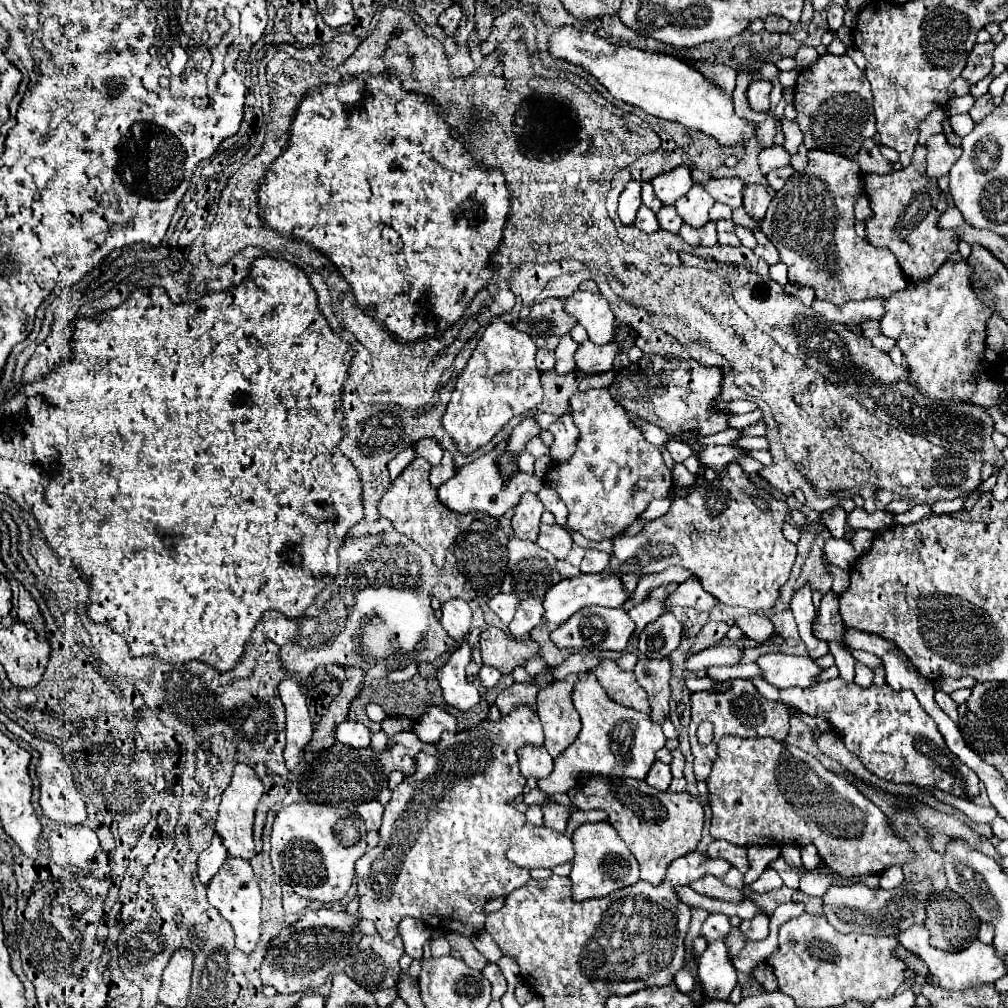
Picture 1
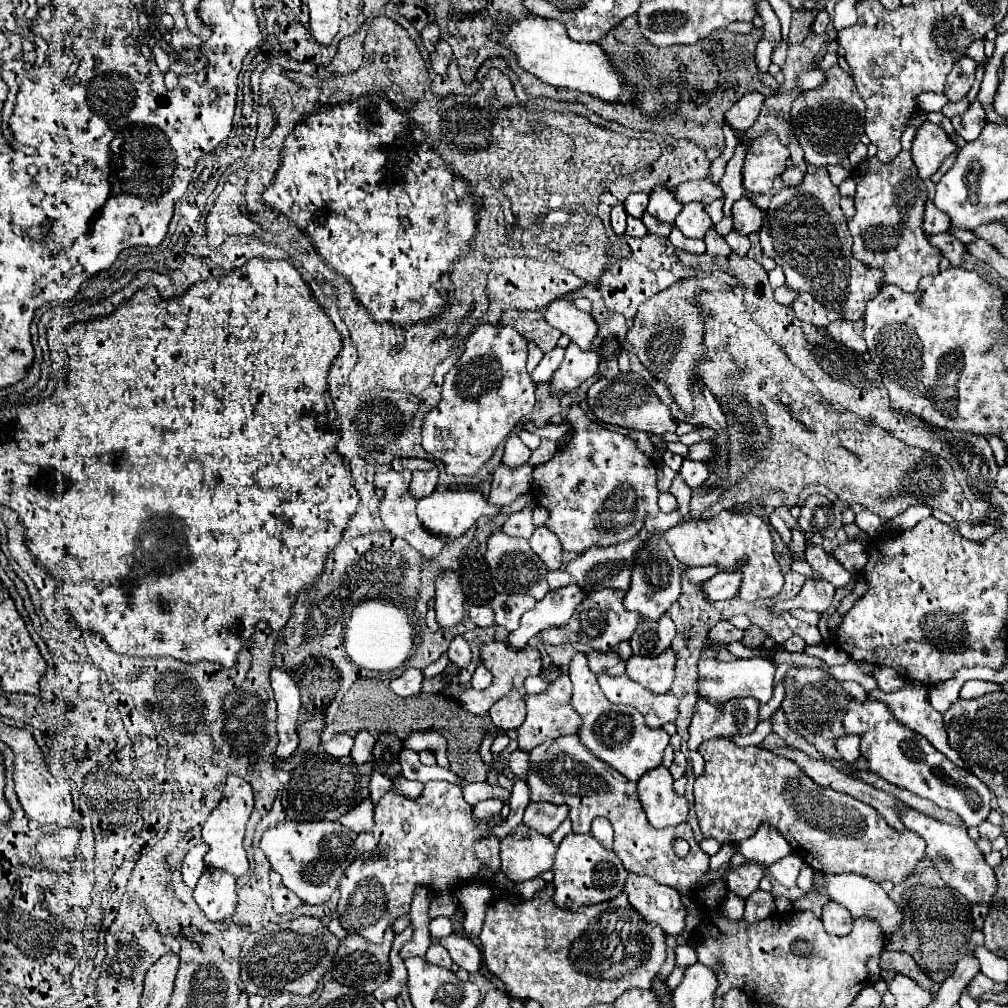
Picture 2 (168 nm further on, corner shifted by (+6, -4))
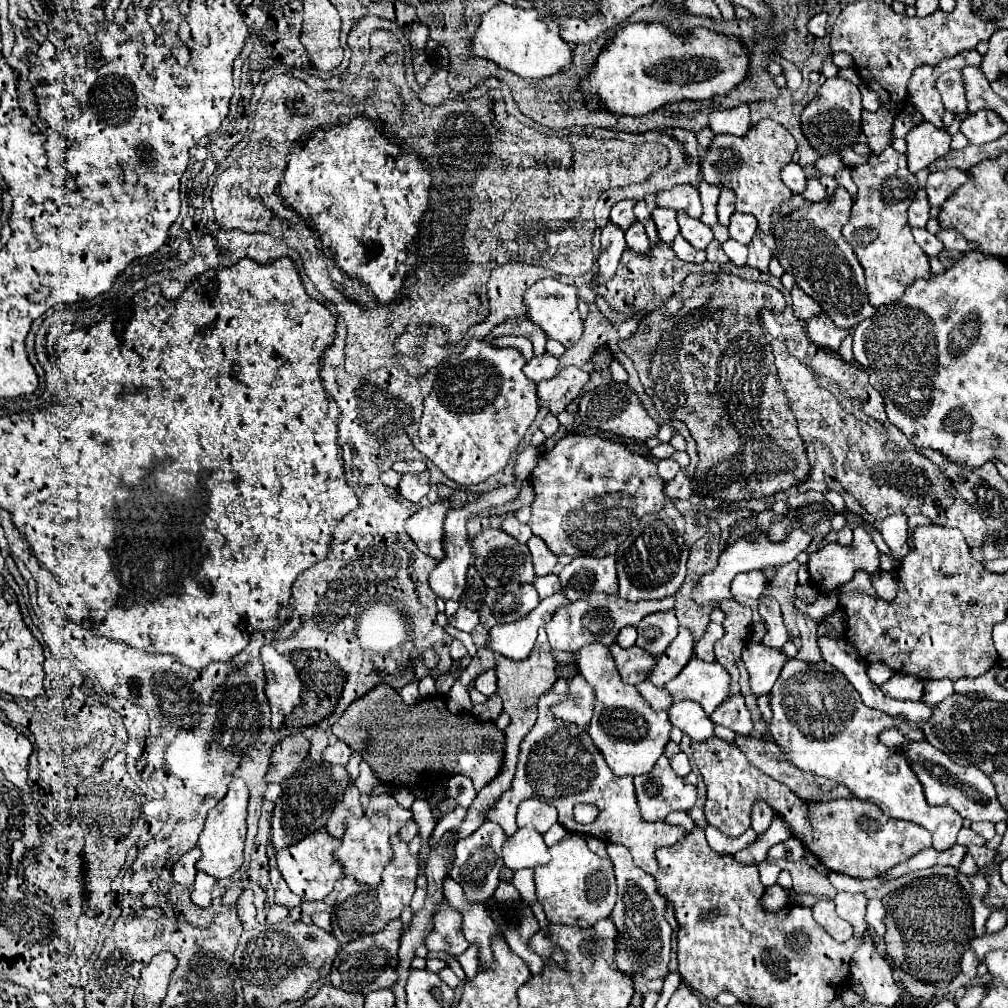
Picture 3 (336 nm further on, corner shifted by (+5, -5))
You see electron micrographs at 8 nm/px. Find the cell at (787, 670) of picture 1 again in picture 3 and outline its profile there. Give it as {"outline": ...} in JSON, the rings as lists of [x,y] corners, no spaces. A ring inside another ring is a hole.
{"outline":[[[691,658],[683,672],[667,684],[667,690],[673,700],[699,702],[705,714],[711,716],[731,696],[731,674],[717,662]]]}

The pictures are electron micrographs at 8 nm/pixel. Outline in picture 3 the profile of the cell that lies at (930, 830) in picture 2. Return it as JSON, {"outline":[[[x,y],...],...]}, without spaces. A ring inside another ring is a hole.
{"outline":[[[795,658],[787,660],[771,690],[771,710],[771,736],[783,748],[791,764],[845,784],[855,798],[877,804],[889,818],[911,820],[913,824],[923,826],[931,832],[935,850],[947,850],[957,842],[963,818],[953,808],[927,804],[923,788],[907,760],[877,740],[881,730],[895,728],[905,720],[891,720],[891,716],[867,708],[859,700],[859,692],[855,692],[837,668],[831,668],[831,664],[823,660],[817,664]]]}

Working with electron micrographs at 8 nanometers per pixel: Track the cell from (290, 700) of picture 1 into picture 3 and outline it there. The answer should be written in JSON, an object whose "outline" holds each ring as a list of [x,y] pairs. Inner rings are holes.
{"outline":[[[273,646],[261,648],[261,660],[265,666],[267,686],[265,694],[271,708],[271,730],[279,732],[285,726],[287,716],[299,704],[301,682],[289,656],[279,654]]]}

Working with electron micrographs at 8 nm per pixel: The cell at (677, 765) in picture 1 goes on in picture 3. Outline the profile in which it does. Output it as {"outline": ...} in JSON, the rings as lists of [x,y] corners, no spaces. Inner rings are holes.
{"outline":[[[679,752],[679,754],[675,754],[675,756],[671,758],[671,766],[673,766],[673,770],[675,770],[679,776],[687,776],[687,774],[691,772],[687,754],[683,754],[683,752]]]}

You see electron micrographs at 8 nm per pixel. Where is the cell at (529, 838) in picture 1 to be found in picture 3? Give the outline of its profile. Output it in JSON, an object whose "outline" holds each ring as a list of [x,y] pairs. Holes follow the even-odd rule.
{"outline":[[[533,826],[519,828],[513,836],[503,844],[503,862],[509,870],[517,872],[523,868],[537,868],[551,860],[549,848]]]}

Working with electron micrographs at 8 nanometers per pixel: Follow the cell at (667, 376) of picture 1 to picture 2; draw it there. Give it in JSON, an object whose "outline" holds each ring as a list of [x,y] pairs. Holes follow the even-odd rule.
{"outline":[[[632,371],[620,373],[614,379],[598,379],[588,389],[586,403],[598,421],[614,425],[614,427],[636,429],[636,431],[646,431],[646,433],[654,433],[654,435],[676,431],[676,421],[672,419],[670,409],[666,405],[662,405],[660,399],[648,387],[648,383]]]}

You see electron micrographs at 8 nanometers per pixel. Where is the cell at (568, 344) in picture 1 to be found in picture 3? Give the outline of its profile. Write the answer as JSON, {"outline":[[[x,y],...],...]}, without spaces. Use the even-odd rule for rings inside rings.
{"outline":[[[545,352],[543,356],[535,356],[533,360],[529,360],[525,364],[523,372],[527,378],[531,378],[535,384],[539,384],[541,380],[553,378],[557,374],[557,368],[559,368],[559,358]]]}

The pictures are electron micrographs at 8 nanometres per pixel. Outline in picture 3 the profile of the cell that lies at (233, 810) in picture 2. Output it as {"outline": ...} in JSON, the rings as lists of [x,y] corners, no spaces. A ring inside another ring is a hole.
{"outline":[[[233,778],[229,784],[229,792],[225,798],[207,814],[205,828],[199,834],[199,848],[201,858],[195,864],[197,870],[203,870],[215,878],[229,878],[233,876],[243,864],[243,842],[245,842],[245,820],[247,820],[247,806],[249,806],[249,788],[241,778]]]}

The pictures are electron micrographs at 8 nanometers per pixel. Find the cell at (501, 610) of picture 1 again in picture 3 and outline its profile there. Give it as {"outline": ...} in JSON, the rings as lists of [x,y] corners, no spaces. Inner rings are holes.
{"outline":[[[459,606],[459,610],[455,612],[455,616],[449,620],[455,628],[463,630],[463,632],[473,632],[479,624],[479,612],[473,612],[465,606]]]}

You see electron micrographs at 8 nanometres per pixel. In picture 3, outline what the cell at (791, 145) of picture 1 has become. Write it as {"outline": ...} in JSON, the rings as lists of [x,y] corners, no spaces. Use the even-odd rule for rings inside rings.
{"outline":[[[761,120],[751,126],[745,136],[717,134],[701,164],[703,180],[733,188],[737,194],[737,210],[753,214],[761,232],[771,230],[771,214],[791,196],[791,190],[781,180],[781,170],[791,162],[795,152],[795,138],[775,120]]]}

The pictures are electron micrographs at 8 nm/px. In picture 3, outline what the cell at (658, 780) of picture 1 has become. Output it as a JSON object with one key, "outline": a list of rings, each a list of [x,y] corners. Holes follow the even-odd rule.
{"outline":[[[661,756],[649,774],[635,776],[635,796],[643,820],[665,822],[671,812],[689,812],[697,790],[677,776],[669,760]]]}

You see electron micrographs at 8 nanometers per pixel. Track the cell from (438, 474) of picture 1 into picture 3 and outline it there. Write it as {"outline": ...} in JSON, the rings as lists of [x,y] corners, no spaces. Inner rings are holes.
{"outline":[[[429,470],[421,474],[403,474],[399,482],[399,494],[413,504],[419,504],[429,494]]]}

